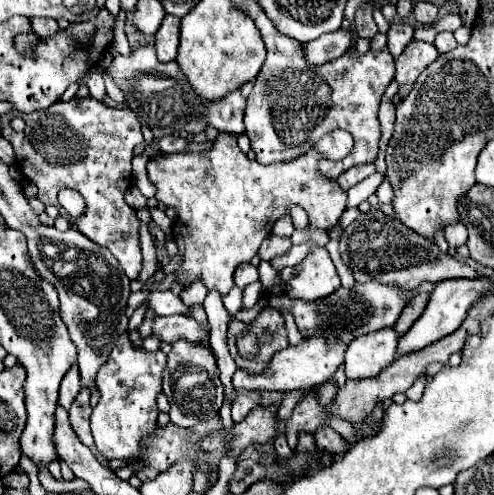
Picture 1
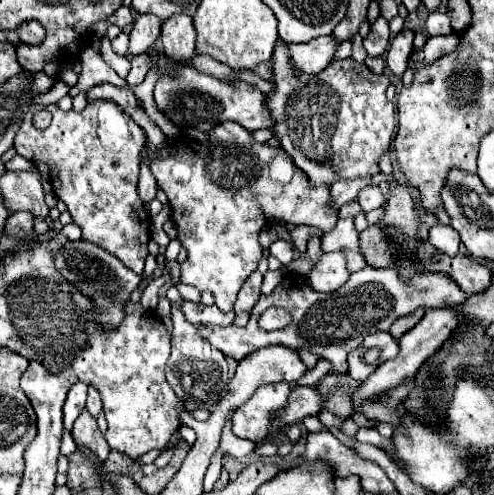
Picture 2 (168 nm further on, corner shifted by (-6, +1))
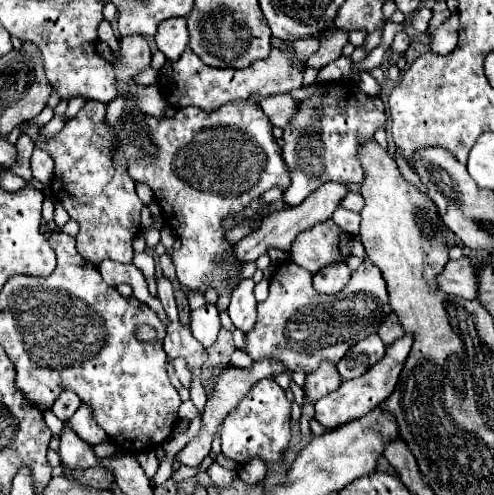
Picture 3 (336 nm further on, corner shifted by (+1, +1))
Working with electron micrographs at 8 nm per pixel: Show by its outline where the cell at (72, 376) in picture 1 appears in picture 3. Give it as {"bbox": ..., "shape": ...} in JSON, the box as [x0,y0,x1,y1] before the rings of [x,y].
{"bbox":[52,391,80,421],"shape":[[[62,391],[60,393],[60,397],[56,399],[56,403],[52,405],[52,411],[54,411],[54,415],[60,419],[60,421],[66,421],[66,419],[70,419],[72,415],[74,415],[74,411],[80,407],[80,399],[78,399],[78,395],[76,393],[72,393],[72,391]]]}

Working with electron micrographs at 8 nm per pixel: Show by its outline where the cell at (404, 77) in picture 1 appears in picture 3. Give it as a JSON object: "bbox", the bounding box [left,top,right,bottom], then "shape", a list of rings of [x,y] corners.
{"bbox":[430,13,460,53],"shape":[[[452,13],[450,19],[444,21],[432,33],[432,43],[430,43],[432,51],[436,51],[436,53],[448,53],[448,51],[452,51],[456,47],[456,43],[458,43],[458,27],[460,27],[458,13]]]}

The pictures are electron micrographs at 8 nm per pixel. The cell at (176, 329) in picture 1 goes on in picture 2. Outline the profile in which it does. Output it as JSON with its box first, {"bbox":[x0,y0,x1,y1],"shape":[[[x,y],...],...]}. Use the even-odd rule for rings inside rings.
{"bbox":[195,265,465,373],"shape":[[[367,265],[361,271],[351,273],[349,281],[339,291],[333,293],[311,291],[309,285],[305,283],[305,277],[297,273],[287,273],[283,281],[269,295],[259,297],[251,313],[251,319],[245,327],[237,327],[235,323],[231,323],[227,327],[195,325],[195,329],[213,347],[223,351],[227,357],[233,357],[235,361],[243,359],[245,355],[261,347],[283,345],[295,351],[309,349],[315,355],[329,359],[333,363],[333,373],[347,373],[347,353],[359,347],[369,333],[389,331],[395,319],[411,315],[417,307],[429,309],[429,307],[441,307],[445,303],[461,305],[463,301],[465,293],[457,287],[457,283],[453,283],[453,279],[447,279],[447,275],[439,273],[417,273],[411,279],[401,279],[397,269],[371,269]],[[269,307],[287,309],[293,315],[291,325],[279,331],[259,329],[257,319]]]}

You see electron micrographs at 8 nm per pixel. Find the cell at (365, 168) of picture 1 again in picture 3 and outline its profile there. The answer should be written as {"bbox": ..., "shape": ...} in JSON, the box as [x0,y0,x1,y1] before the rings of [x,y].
{"bbox":[226,183,348,265],"shape":[[[324,183],[322,187],[318,187],[310,197],[304,199],[304,203],[296,205],[296,207],[284,207],[268,217],[264,217],[262,221],[262,227],[258,231],[252,231],[250,235],[246,235],[242,241],[238,241],[232,251],[226,255],[226,265],[244,265],[244,263],[250,263],[250,261],[256,261],[260,255],[264,255],[270,247],[276,247],[276,249],[282,249],[282,251],[288,251],[288,247],[292,245],[292,241],[296,239],[296,235],[300,231],[304,231],[306,227],[312,227],[312,223],[318,223],[318,221],[324,221],[324,219],[330,219],[334,209],[340,205],[340,199],[348,193],[348,189],[342,185],[342,183]]]}

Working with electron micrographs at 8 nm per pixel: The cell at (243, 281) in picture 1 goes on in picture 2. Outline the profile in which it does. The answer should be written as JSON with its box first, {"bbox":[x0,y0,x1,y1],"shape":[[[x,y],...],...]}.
{"bbox":[235,271,263,315],"shape":[[[259,271],[251,273],[245,279],[245,283],[243,283],[243,287],[241,287],[239,295],[237,295],[237,301],[235,301],[235,313],[237,315],[243,313],[243,311],[251,311],[253,309],[253,305],[257,303],[259,295],[261,295],[261,281],[263,281],[263,275]]]}

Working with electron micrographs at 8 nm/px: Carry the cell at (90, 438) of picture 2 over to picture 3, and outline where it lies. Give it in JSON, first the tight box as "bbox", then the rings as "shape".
{"bbox":[58,427,98,471],"shape":[[[68,427],[62,429],[58,453],[60,453],[62,465],[68,467],[70,471],[88,469],[88,467],[94,467],[98,463],[92,445],[84,443],[84,439],[80,439],[74,431],[68,431]]]}

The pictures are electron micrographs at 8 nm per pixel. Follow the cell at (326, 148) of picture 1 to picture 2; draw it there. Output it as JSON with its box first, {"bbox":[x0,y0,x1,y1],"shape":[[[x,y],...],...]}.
{"bbox":[151,121,339,311],"shape":[[[223,121],[219,127],[209,131],[207,143],[189,141],[183,145],[175,157],[155,159],[151,171],[157,185],[165,191],[171,205],[171,219],[177,227],[177,237],[187,251],[187,259],[181,263],[181,283],[191,285],[199,291],[211,291],[215,305],[221,311],[231,311],[243,279],[257,269],[257,261],[263,255],[259,243],[259,233],[269,223],[283,221],[287,225],[311,225],[323,233],[331,231],[339,221],[339,211],[331,205],[329,185],[311,185],[309,177],[295,167],[291,157],[283,149],[271,149],[267,145],[255,143],[251,133],[239,127],[239,123]]]}

